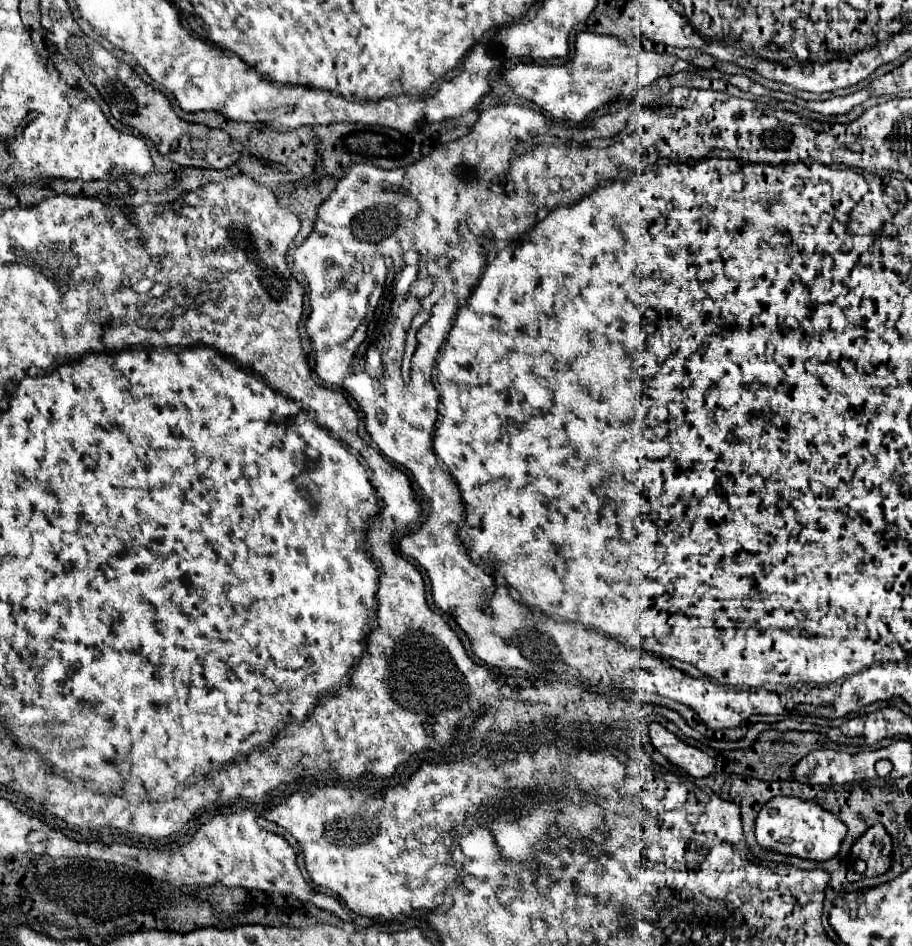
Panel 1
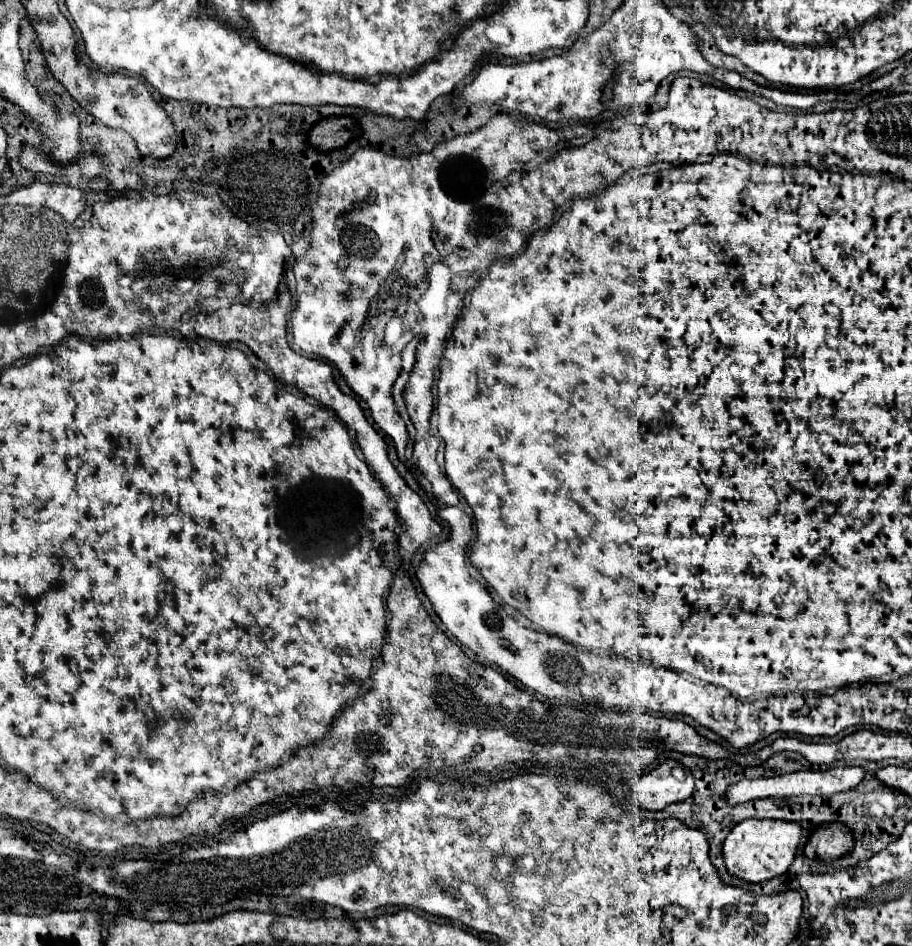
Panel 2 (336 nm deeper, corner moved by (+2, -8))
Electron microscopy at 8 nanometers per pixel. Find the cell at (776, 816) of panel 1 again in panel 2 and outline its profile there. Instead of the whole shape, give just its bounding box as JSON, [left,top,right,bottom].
[724,819,802,883]

